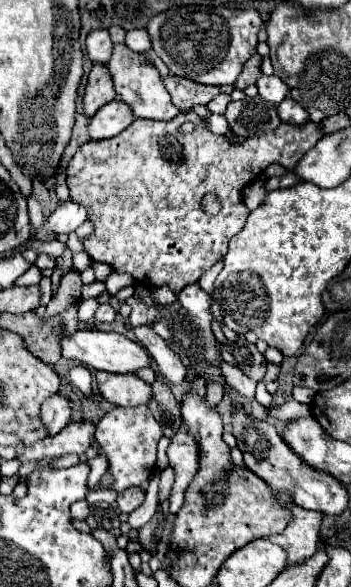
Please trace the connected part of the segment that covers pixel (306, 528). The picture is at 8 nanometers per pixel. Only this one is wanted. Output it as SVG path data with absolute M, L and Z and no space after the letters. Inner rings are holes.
M276 493L276 499L284 509L292 513L292 519L282 533L270 535L268 539L288 553L288 563L300 563L306 557L312 557L318 549L324 515L320 511L308 511L304 507L298 507L288 493Z

